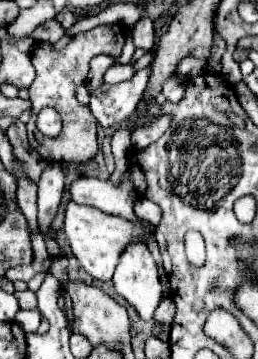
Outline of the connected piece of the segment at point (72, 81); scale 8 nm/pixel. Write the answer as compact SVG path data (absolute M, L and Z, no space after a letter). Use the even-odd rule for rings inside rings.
M104 24L104 26L96 26L88 32L80 32L62 50L56 50L46 42L42 42L42 44L36 42L36 48L30 52L32 64L36 68L36 80L30 86L30 102L32 102L34 114L32 114L30 122L26 124L26 128L28 128L30 148L38 150L38 154L42 158L46 158L46 162L78 164L78 162L84 162L84 160L90 160L96 156L96 152L98 152L98 136L96 136L98 122L94 122L90 108L81 105L76 100L76 88L86 82L86 76L90 70L90 60L94 56L98 56L98 54L120 56L124 42L126 42L126 32L118 24ZM44 106L56 108L62 116L62 122L64 122L62 134L54 140L42 136L36 128L36 116L38 116L36 112L40 112Z

